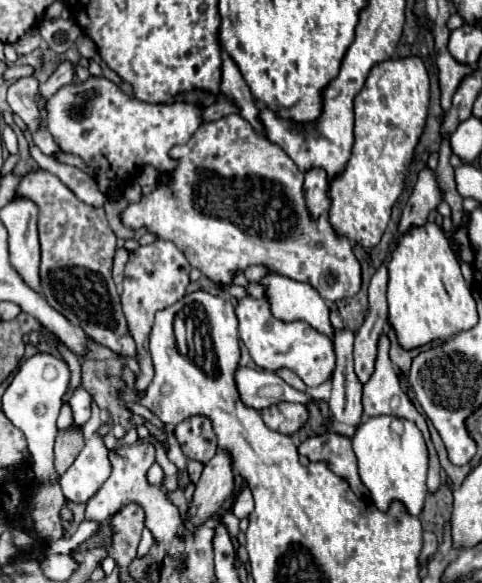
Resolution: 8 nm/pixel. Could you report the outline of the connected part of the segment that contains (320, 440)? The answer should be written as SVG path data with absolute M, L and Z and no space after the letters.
M323 431L319 435L309 437L299 445L299 453L305 455L309 461L325 461L329 463L329 469L337 475L345 477L351 485L353 493L361 499L369 497L369 491L359 479L357 473L357 459L351 449L351 441L345 435L339 435L335 431Z

